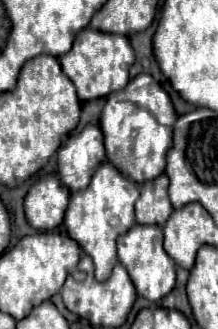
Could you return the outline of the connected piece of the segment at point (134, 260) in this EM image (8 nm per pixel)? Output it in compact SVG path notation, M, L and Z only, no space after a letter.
M136 225L118 239L118 259L126 267L136 293L148 301L166 297L176 283L176 263L162 249L162 229L158 225Z

